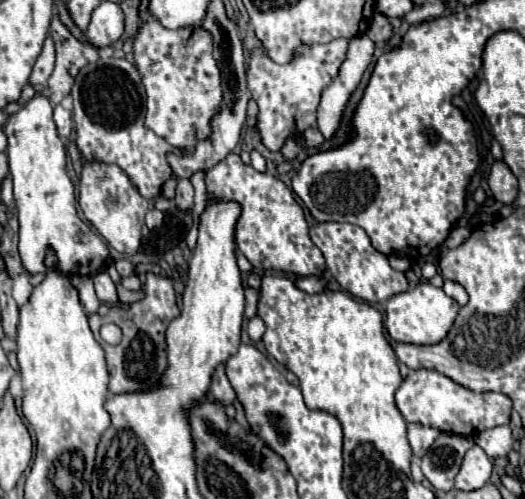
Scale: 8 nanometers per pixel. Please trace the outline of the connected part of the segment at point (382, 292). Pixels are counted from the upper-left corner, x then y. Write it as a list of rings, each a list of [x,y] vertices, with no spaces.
[[[315,223],[311,229],[311,239],[321,249],[331,275],[351,295],[375,305],[409,289],[405,275],[395,271],[389,265],[389,259],[369,245],[369,237],[361,227],[345,223]]]

